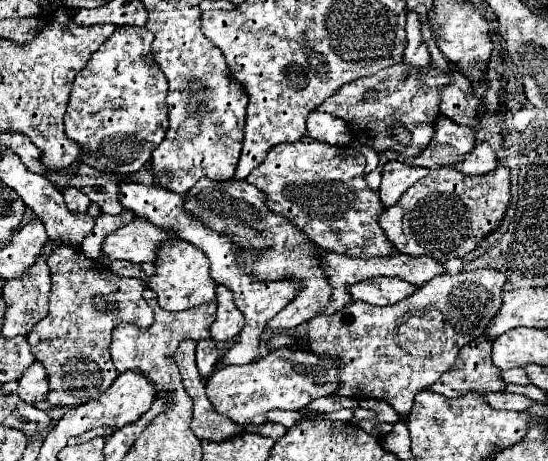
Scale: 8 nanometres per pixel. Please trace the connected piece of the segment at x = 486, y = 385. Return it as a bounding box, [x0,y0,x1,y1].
[429,337,505,397]

